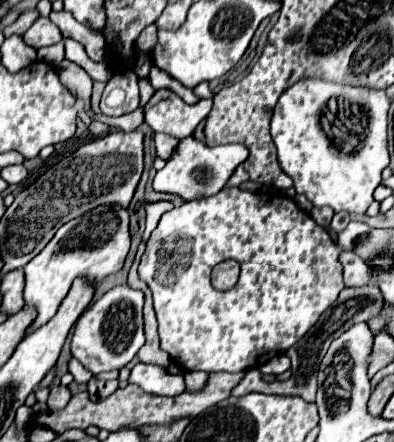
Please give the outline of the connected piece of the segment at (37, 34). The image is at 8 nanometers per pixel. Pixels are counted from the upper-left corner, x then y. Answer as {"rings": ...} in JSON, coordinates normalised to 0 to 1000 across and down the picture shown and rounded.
{"rings":[[[102,36],[91,50],[56,81],[61,95],[81,109],[112,109],[112,104],[132,104],[142,95],[157,90],[150,63],[129,50],[124,38]]]}

